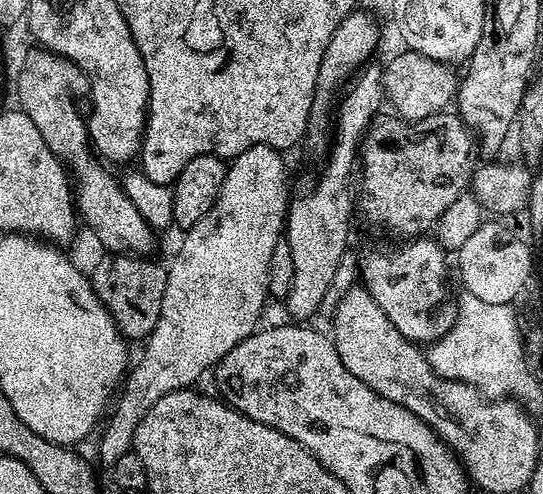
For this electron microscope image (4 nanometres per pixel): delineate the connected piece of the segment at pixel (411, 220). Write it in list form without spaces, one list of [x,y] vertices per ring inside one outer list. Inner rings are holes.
[[[445,112],[426,116],[426,120],[405,122],[399,117],[384,118],[377,116],[372,119],[364,139],[360,141],[358,151],[358,193],[354,202],[358,214],[368,222],[401,234],[401,239],[411,240],[427,235],[436,225],[436,221],[469,189],[472,181],[474,161],[474,135],[463,119],[456,112]]]

